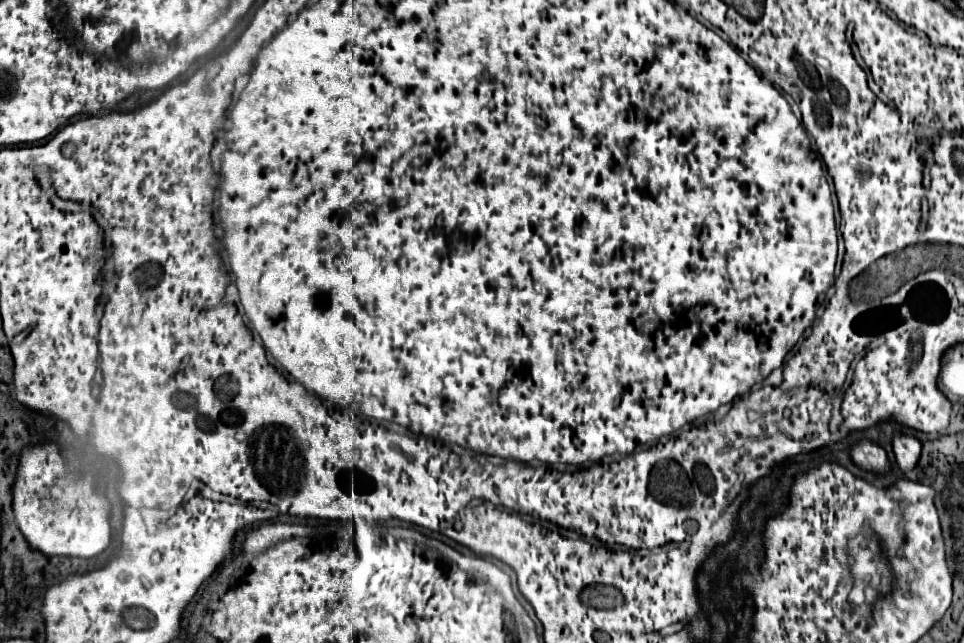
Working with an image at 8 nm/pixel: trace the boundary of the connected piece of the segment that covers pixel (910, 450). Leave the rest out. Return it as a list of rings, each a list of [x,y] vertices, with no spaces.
[[[902,433],[894,435],[894,455],[896,455],[896,465],[900,467],[900,471],[910,471],[916,467],[920,459],[920,449],[922,445],[918,443],[918,439],[910,435],[902,435]]]

